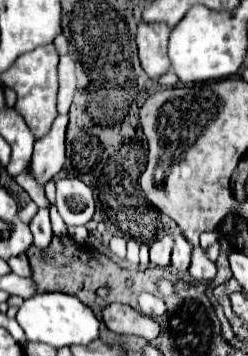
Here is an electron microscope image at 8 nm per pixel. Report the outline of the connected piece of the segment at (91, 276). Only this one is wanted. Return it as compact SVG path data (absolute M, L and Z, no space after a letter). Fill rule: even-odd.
M67 236L63 240L55 240L51 242L51 246L47 250L39 250L35 246L29 248L27 252L29 256L29 264L31 264L31 278L37 286L37 292L67 292L71 296L77 296L83 304L91 306L91 310L95 310L95 316L101 318L101 312L105 306L109 306L111 302L121 302L121 304L129 304L131 308L139 310L137 298L139 294L145 292L159 292L157 290L157 282L159 278L173 278L169 272L165 270L145 270L145 272L131 272L131 270L123 270L119 266L115 266L111 260L95 254L95 252L79 252L79 248L75 246L75 242ZM105 286L109 288L107 298L97 296L97 290Z

